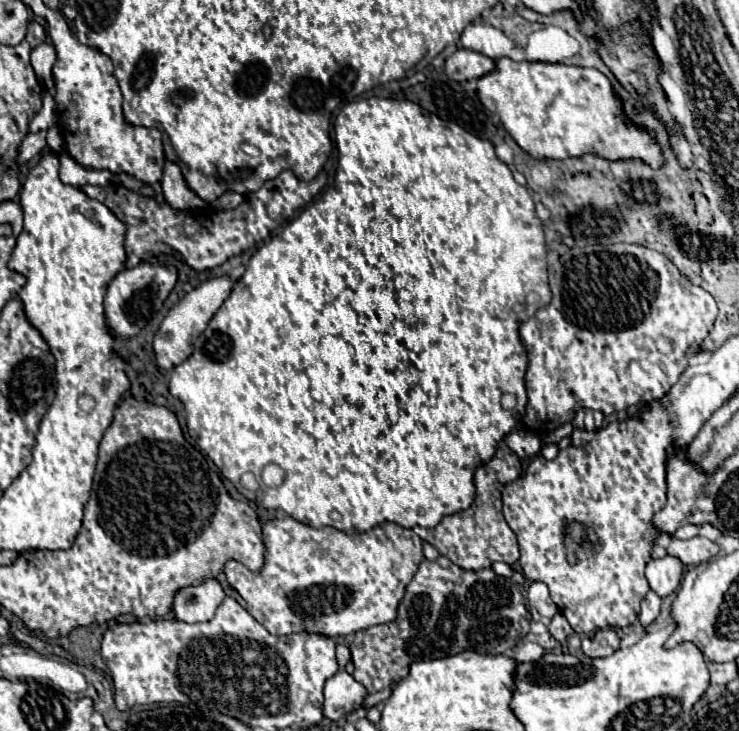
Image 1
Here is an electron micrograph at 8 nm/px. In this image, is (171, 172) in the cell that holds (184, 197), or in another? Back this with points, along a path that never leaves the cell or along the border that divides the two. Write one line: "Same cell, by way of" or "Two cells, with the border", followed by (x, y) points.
Same cell, by way of (179, 185)

